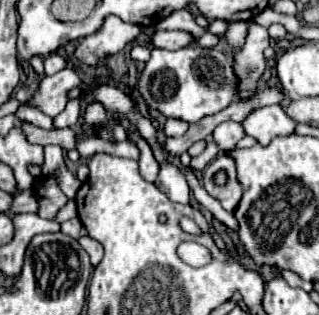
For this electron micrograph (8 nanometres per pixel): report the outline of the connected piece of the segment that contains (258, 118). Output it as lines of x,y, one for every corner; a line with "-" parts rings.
268,105
250,113
242,121
242,127
246,135
254,137
262,147
266,147
274,137
294,133
296,123
286,115
280,105

